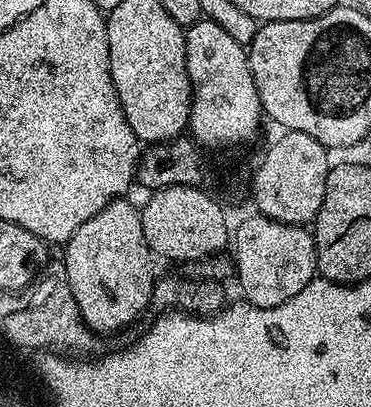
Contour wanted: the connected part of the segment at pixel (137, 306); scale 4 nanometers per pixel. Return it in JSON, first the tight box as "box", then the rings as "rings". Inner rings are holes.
{"box":[64,198,156,333],"rings":[[[129,198],[114,199],[96,217],[88,217],[76,233],[64,244],[66,268],[64,274],[71,286],[72,296],[79,306],[79,313],[86,327],[94,333],[118,331],[129,323],[134,323],[146,311],[150,298],[156,295],[156,274],[154,275],[155,256],[144,237],[142,213],[137,206],[129,203]]]}

